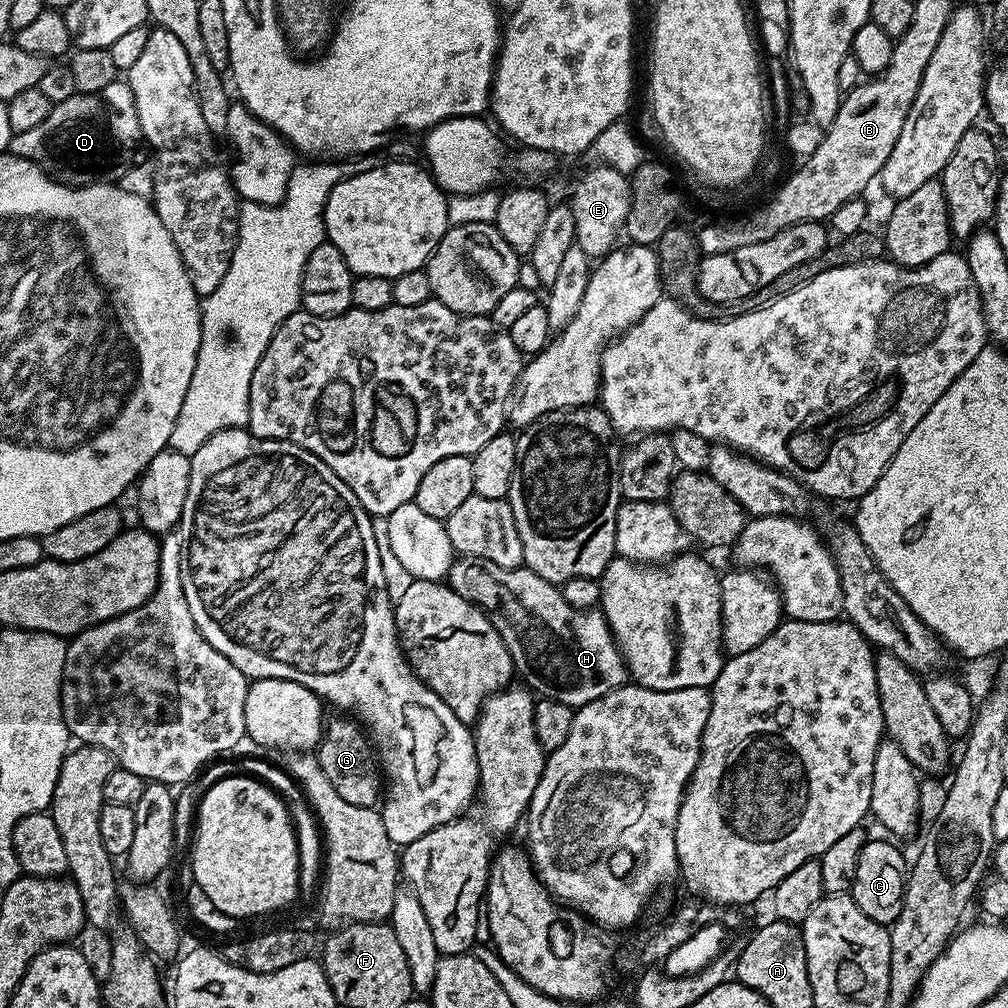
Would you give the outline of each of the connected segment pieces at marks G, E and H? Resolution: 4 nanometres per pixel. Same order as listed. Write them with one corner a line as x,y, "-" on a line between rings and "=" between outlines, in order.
346,716
329,717
325,721
324,735
316,747
316,757
322,766
322,776
329,779
331,786
352,806
373,808
382,794
382,778
374,750
364,730
=
595,166
584,172
572,188
570,203
574,210
576,244
589,258
603,258
617,247
624,231
626,214
630,214
630,180
618,170
=
456,558
448,571
446,584
491,616
502,642
506,642
506,650
510,650
513,669
537,697
566,702
566,706
578,709
586,706
586,702
594,702
594,698
602,698
602,694
610,694
610,690
618,690
629,683
628,668
620,656
616,639
608,629
608,619
604,613
599,610
583,612
570,606
570,602
562,598
557,585
546,582
546,578
538,578
538,574
526,566
503,568
485,560

